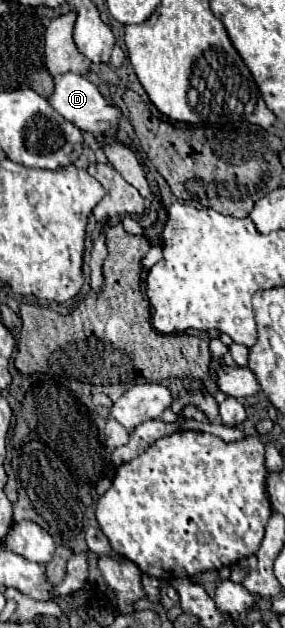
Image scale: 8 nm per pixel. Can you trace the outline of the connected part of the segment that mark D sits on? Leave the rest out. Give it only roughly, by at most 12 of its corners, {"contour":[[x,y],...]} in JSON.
{"contour":[[66,72],[48,100],[80,130],[116,128],[122,110],[82,74]]}

